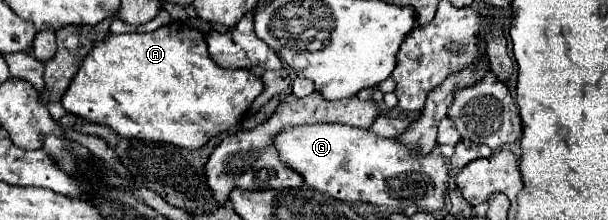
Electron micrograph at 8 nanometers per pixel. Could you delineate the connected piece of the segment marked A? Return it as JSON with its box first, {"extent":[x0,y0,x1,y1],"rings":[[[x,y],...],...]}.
{"extent":[62,21,262,149],"rings":[[[172,21],[154,33],[108,35],[104,41],[98,41],[66,89],[62,105],[68,113],[80,115],[90,123],[112,127],[120,137],[138,137],[184,149],[200,149],[214,135],[242,123],[252,101],[262,91],[262,79],[254,77],[250,71],[228,71],[218,67],[208,55],[208,45],[200,29],[194,29],[188,23]]]}

